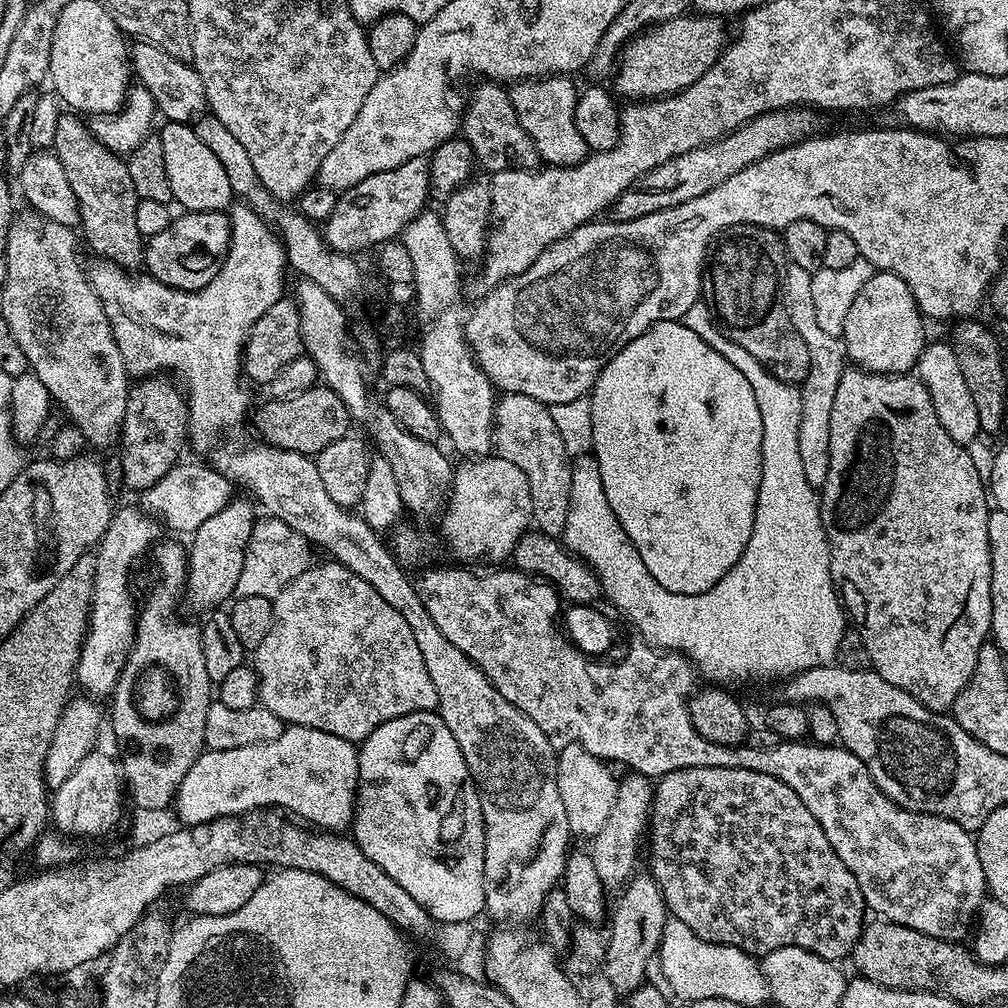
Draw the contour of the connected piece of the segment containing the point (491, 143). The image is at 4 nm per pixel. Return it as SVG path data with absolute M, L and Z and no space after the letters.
M480 82L467 97L462 117L462 136L472 147L472 154L477 165L485 168L485 173L504 172L507 168L535 169L541 163L534 142L530 142L530 134L522 130L522 122L518 122L518 114L514 114L514 106L508 97L508 88L496 82Z

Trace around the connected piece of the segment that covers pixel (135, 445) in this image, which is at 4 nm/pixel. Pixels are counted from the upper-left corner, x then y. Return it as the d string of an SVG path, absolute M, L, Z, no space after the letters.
M157 374L155 376L146 376L137 379L128 389L126 414L124 415L124 420L120 423L120 434L118 437L118 449L120 448L120 476L124 479L125 486L133 488L133 490L136 491L136 494L143 493L144 489L154 486L154 482L158 482L162 479L162 477L181 459L180 451L183 450L184 444L186 448L186 441L188 439L188 402L185 393L182 391L181 385L168 374Z

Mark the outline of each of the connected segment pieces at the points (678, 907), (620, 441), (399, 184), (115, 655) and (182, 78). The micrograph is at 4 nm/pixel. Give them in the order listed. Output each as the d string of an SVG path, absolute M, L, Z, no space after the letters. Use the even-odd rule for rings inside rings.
M683 768L674 770L670 774L659 777L655 781L652 793L652 808L650 817L650 835L646 840L646 850L648 846L648 860L652 863L652 876L656 879L656 884L648 876L633 875L622 891L619 893L620 901L615 901L614 907L610 912L612 920L612 933L609 931L606 936L606 947L604 950L604 969L606 978L610 978L610 986L618 994L627 994L634 991L639 984L645 983L648 979L648 969L650 961L660 950L662 942L662 930L670 918L670 913L675 919L686 922L698 938L709 940L715 944L729 944L743 952L749 952L752 956L763 958L770 954L770 950L778 950L782 946L798 946L802 950L810 950L822 958L833 962L843 961L843 956L851 957L856 950L856 943L860 940L860 935L864 933L866 919L866 905L864 895L858 886L858 878L850 874L846 862L838 858L834 846L830 846L830 838L818 826L814 814L806 810L802 798L786 786L777 776L770 774L758 774L758 770L738 770L737 768Z
M663 320L653 324L638 338L620 349L609 359L603 374L597 378L590 393L593 418L593 444L591 455L598 462L598 474L602 474L602 486L606 490L606 502L610 510L614 510L614 518L626 530L626 538L634 542L634 550L638 550L638 558L646 562L646 570L654 574L654 578L674 594L702 594L710 590L731 570L734 562L742 558L742 550L746 550L746 542L750 542L750 534L754 530L754 514L758 502L758 486L762 478L762 414L758 414L758 401L754 398L754 390L750 390L750 382L735 366L730 366L714 346L702 342L694 330L687 328L678 320ZM616 376L652 376L645 384L623 384Z
M428 156L410 158L402 162L402 166L394 166L394 170L382 170L378 174L370 174L370 178L362 178L354 186L350 186L346 191L339 193L336 198L334 210L322 221L322 235L328 247L346 252L357 254L363 248L375 249L377 246L386 243L388 240L395 240L404 231L410 221L420 212L425 211L430 197L428 187L430 186L430 166Z
M117 507L113 511L110 526L94 552L96 573L92 609L76 667L76 684L84 687L81 689L92 698L107 697L116 687L116 679L122 674L136 641L138 604L132 601L132 592L128 589L128 567L162 536L161 525L149 513L136 508Z
M136 42L130 48L130 72L133 77L136 76L141 87L150 90L150 96L154 98L157 113L165 121L174 124L186 124L195 121L197 118L205 115L208 108L208 99L206 90L202 86L202 78L198 78L196 69L191 63L174 58L166 54L153 44Z

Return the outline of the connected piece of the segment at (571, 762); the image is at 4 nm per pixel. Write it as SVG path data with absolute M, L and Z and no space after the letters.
M577 744L559 749L556 757L556 777L558 778L558 794L562 794L562 807L566 809L566 822L570 826L572 836L593 838L602 830L603 823L613 810L617 792L617 777L612 777L613 769L606 766L590 750Z

